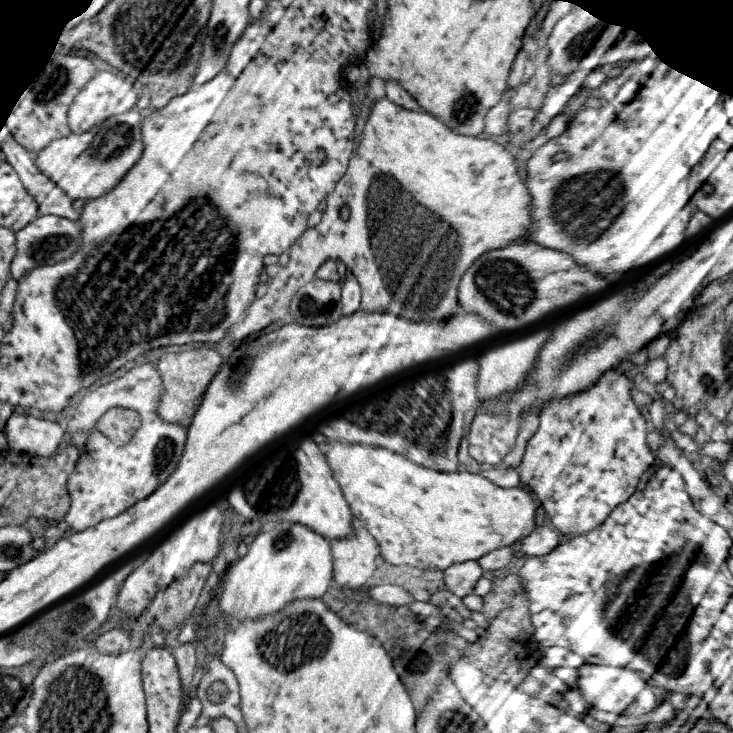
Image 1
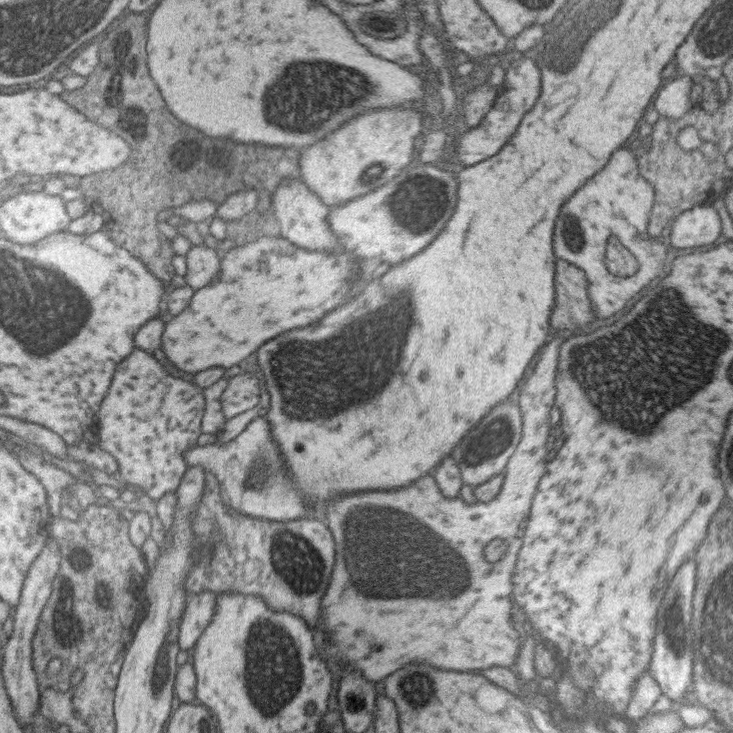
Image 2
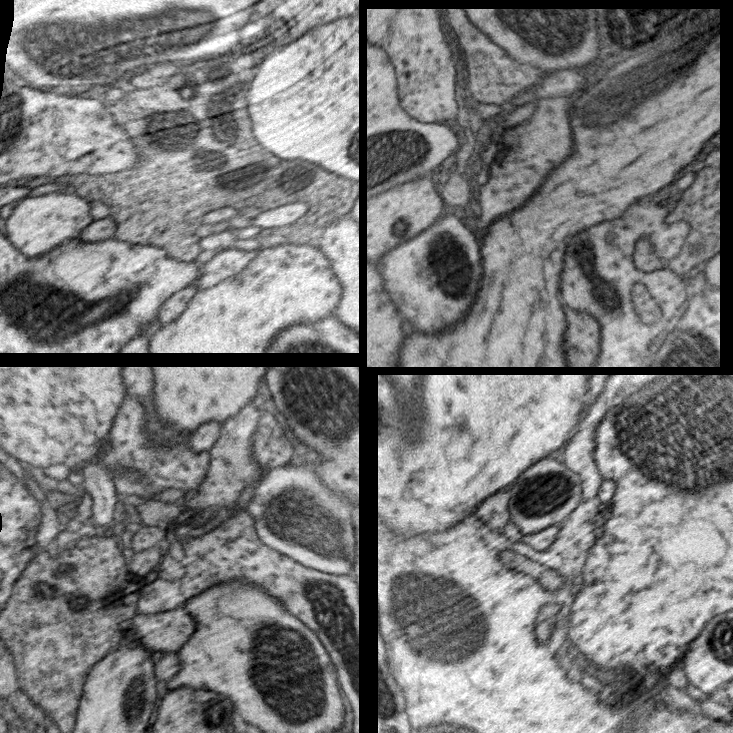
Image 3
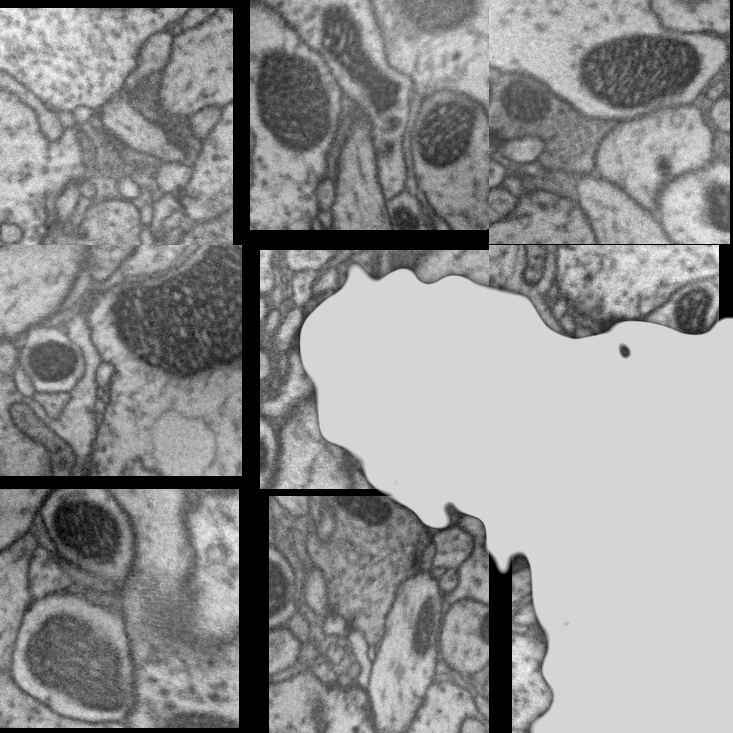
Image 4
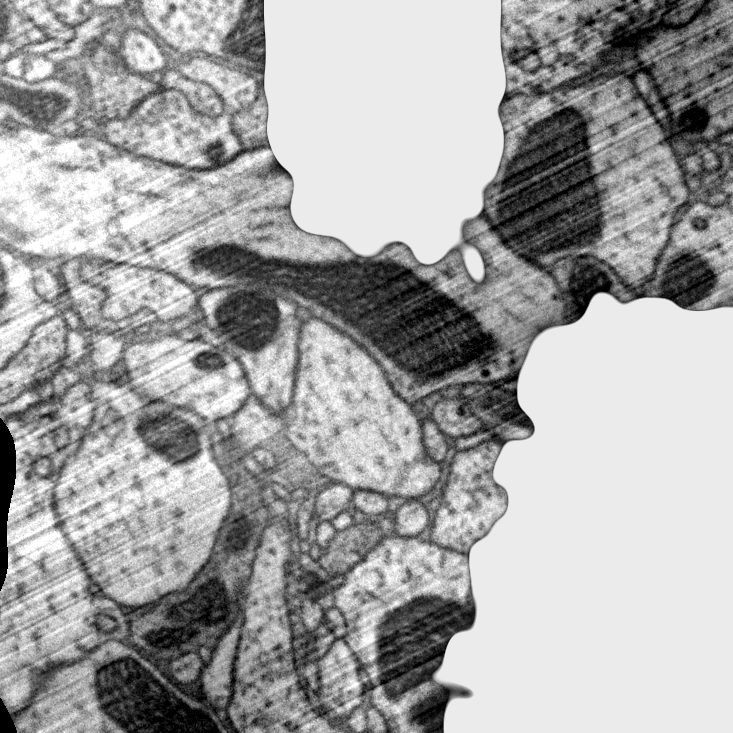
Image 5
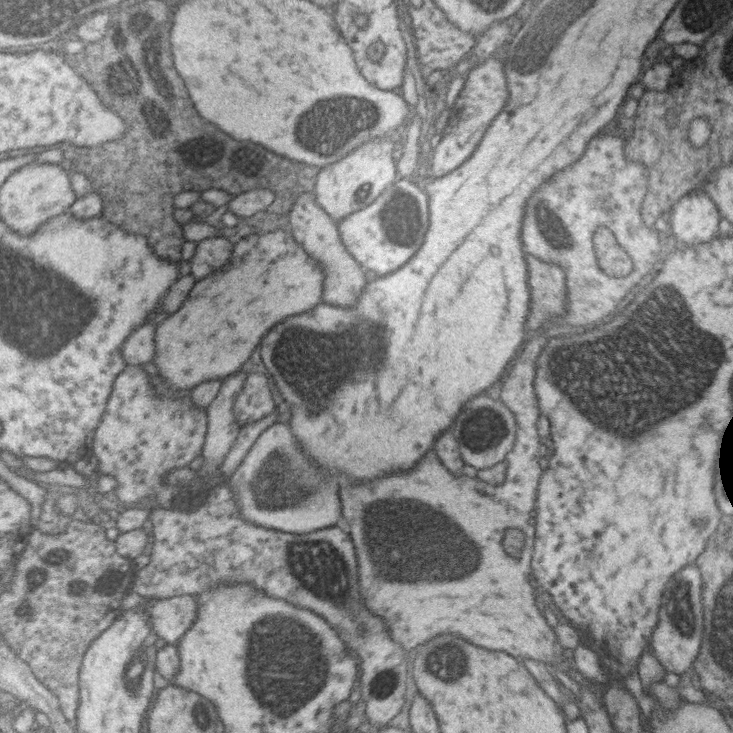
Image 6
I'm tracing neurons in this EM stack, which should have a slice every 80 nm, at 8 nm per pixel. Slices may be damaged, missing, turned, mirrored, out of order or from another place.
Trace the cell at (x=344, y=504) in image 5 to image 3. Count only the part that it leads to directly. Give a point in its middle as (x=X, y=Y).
(x=229, y=264)

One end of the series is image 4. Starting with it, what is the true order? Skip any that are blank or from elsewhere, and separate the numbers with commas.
4, 3, 6, 2, 1, 5

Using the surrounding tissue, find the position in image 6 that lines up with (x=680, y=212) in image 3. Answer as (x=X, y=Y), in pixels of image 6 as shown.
(x=639, y=141)

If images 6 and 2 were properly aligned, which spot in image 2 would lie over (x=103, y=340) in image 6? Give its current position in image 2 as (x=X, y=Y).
(x=109, y=332)

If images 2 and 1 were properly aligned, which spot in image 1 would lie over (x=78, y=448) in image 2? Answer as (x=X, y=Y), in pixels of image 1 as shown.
(x=670, y=474)

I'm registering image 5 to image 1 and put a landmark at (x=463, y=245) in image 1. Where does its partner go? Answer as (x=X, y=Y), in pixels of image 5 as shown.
(x=591, y=233)

